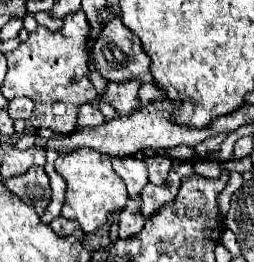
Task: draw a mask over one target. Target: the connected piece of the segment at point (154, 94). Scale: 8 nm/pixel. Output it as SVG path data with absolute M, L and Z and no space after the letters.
M154 82L142 84L139 89L138 96L140 99L140 105L147 105L150 101L154 100L167 99L164 91L162 91L162 89L158 89Z

